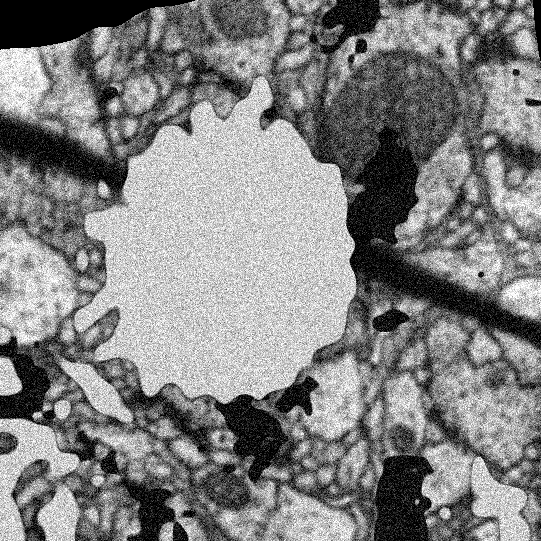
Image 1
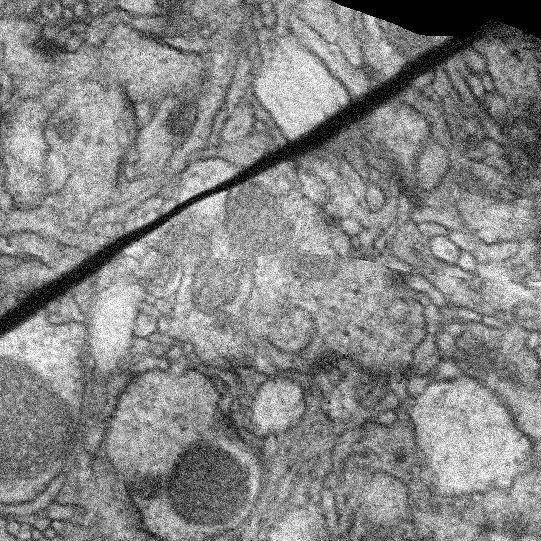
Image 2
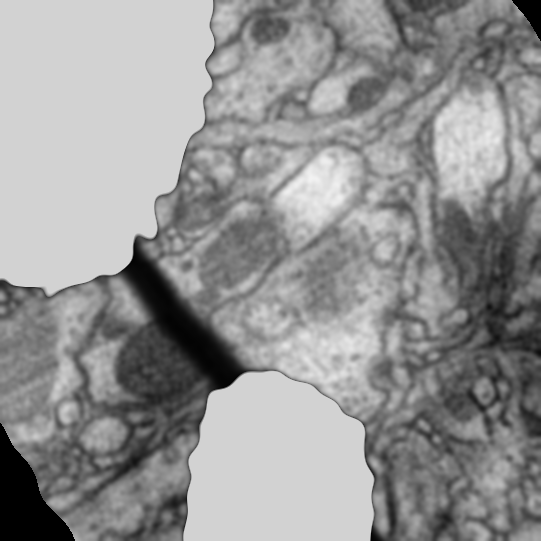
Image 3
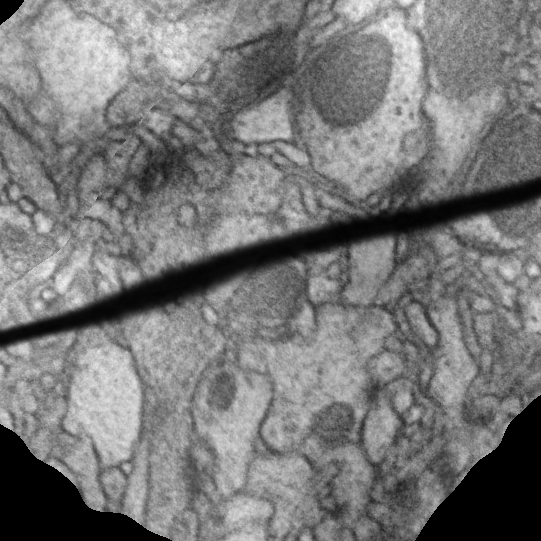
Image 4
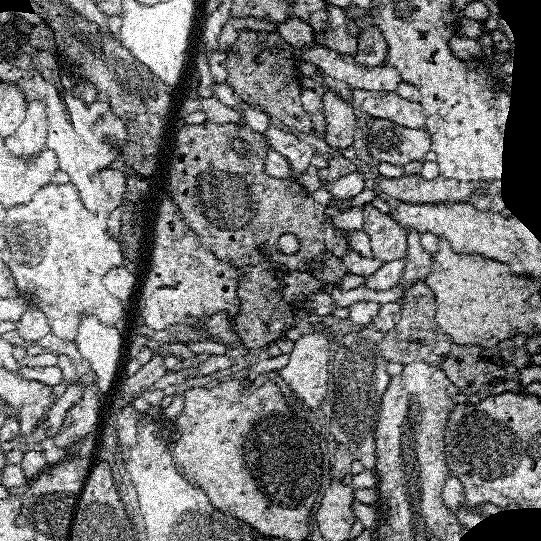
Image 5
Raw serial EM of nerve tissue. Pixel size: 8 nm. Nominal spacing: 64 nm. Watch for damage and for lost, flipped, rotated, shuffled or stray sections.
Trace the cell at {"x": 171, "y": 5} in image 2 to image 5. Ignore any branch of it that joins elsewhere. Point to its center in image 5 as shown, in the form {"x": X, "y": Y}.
{"x": 28, "y": 141}

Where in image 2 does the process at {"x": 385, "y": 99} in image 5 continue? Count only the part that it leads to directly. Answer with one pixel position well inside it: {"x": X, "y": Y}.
{"x": 444, "y": 250}

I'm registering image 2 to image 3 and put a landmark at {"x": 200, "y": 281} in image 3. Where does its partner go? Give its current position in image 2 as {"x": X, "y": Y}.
{"x": 205, "y": 315}

